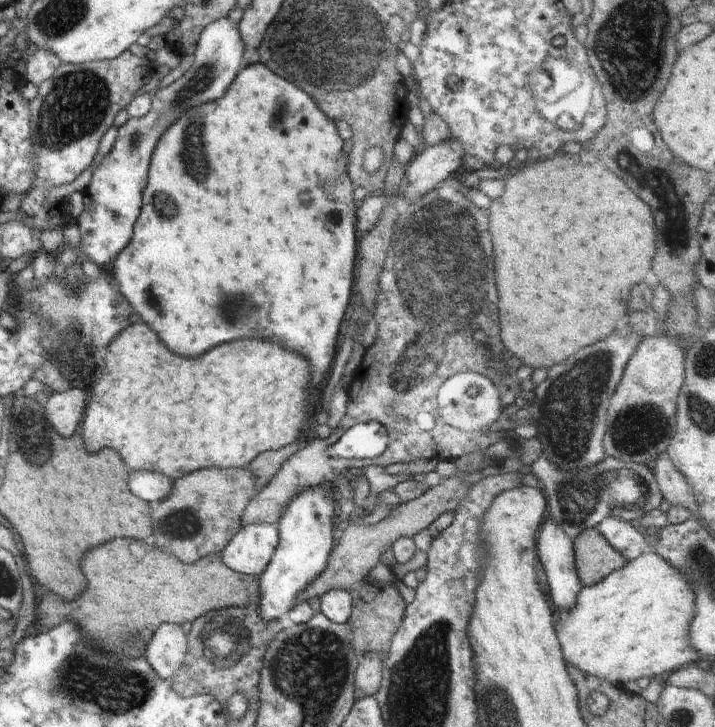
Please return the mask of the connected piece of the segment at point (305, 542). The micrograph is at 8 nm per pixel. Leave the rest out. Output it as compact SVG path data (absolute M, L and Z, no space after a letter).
M314 487L300 493L291 503L279 520L280 528L279 541L269 565L266 570L259 575L259 605L256 610L265 621L274 621L280 614L286 614L298 602L301 593L309 588L310 583L314 582L320 573L326 568L330 551L334 546L334 536L332 527L337 523L338 505L335 504L332 495L322 488Z

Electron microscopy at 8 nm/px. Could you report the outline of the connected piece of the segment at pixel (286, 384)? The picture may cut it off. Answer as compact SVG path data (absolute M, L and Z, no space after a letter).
M139 323L137 325L130 325L125 328L103 351L101 351L104 358L104 372L97 369L96 382L92 384L92 390L88 390L87 405L82 422L82 438L86 450L96 452L100 448L112 448L118 454L122 454L124 462L128 464L128 468L132 472L136 470L156 470L162 472L168 478L182 478L184 472L194 472L194 470L214 468L247 468L249 462L264 451L275 451L282 447L294 446L294 443L300 436L303 436L304 429L311 419L311 405L308 398L311 395L309 392L309 383L311 382L311 368L309 362L298 356L292 354L290 350L270 342L270 340L236 340L236 342L226 342L220 344L216 348L212 348L210 352L206 352L200 358L182 358L172 354L166 345L161 341L159 334L150 328L146 323Z

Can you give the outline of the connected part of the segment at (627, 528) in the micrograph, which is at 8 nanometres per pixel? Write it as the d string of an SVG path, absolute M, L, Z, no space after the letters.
M614 517L603 518L596 529L627 561L648 551L648 544L631 523Z

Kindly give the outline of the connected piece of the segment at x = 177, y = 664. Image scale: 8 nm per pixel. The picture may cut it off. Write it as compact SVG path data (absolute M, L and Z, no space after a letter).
M164 623L147 644L145 659L160 678L170 681L181 669L188 648L187 634L182 632L182 626Z

